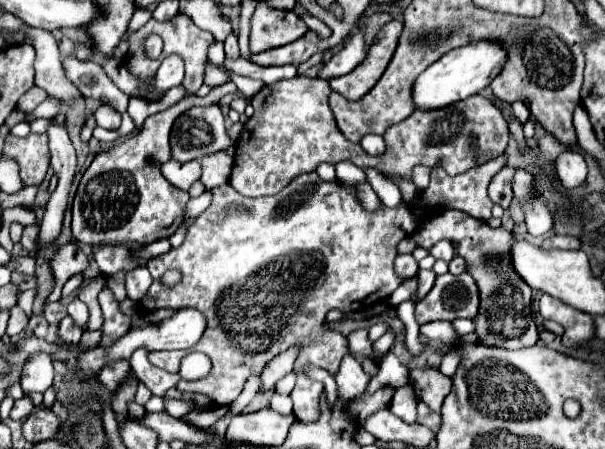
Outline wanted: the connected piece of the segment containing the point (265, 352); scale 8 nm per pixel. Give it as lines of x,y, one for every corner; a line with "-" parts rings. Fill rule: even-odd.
503,154
503,156
497,156
495,160
489,160
489,162
481,164
481,166
475,166
475,168
467,170
465,174
459,174
459,176
453,176
453,178
447,176
447,174
443,172
443,168
433,168
433,172
431,172
431,184
429,184
429,188
425,190
425,202
423,202
421,206
419,206
419,204
411,204
411,206
409,206
407,202
403,202
399,208
381,208
381,210
377,210
377,212
367,212
367,210
357,202
355,192
353,192
351,188
347,188
345,184
341,184
341,182
323,182
317,174
303,174
303,176
299,176
295,182
291,182
285,190
281,190
279,194
267,196
267,198
245,198
245,196
241,196
239,192
235,192
235,190
231,188
231,184
221,184
221,186
213,188
213,190
211,190
211,194
213,194
211,206
189,226
189,232
187,232
185,242
183,242
179,248
171,248
165,256
157,256
157,258
153,258
153,260
147,262
147,268
149,268
151,276
153,276
153,282
151,282
149,290
147,290
147,294
153,298
153,308
155,308
155,310
159,310
159,308
173,308
173,310
177,310
177,308
185,308
185,306
197,308
199,312
203,312
203,314
207,316
207,330
205,330
203,338
201,338
193,348
187,348
187,350
171,350
171,352
149,352
149,354
147,354
147,360
149,360
153,366
163,368
163,370
167,370
167,372
179,372
179,364
181,364
181,360
183,360
189,352
203,352
203,354
207,354
207,356
211,358
211,362
213,362
211,372
209,372
205,378
201,378
201,380
193,380
193,382
191,382
191,380
179,380
179,390
183,390
183,392
201,392
201,394
205,394
207,398
211,398
215,406
227,406
227,404
231,404
231,402
241,394
241,390
243,390
243,386
245,386
245,382
247,382
247,378
249,378
251,374
261,374
263,368
267,366
267,362
271,362
277,354
281,354
283,350
289,350
291,346
297,346
297,348
299,348
299,354
297,354
295,368
293,368
293,372
295,372
295,376
297,376
297,388
293,388
293,414
295,414
295,418
301,420
301,422
315,422
315,420
319,420
319,414
321,414
319,404
321,404
323,384
321,384
321,382
307,380
307,376
303,374
303,366
305,366
305,364
315,364
315,366
325,368
331,376
335,376
337,370
339,370
341,358
349,354
347,336
343,336
341,332
335,332
335,330
327,328
327,326
325,326
325,322
327,322
325,314
327,314
329,310
333,310
333,308
339,308
339,310
361,310
361,308
363,308
363,310
367,310
367,308
371,308
377,300
387,300
387,296
389,296
399,284
403,284
403,278
397,276
397,272
395,272
395,268
393,268
393,260
395,260
395,256
397,256
397,248
395,248
397,242
403,240
403,238
407,238
407,236
409,236
409,230
415,232
415,228
419,226
421,214
425,214
425,212
431,214
437,206
441,206
441,200
443,200
443,208
463,210
463,212
467,212
467,214
471,214
471,216
475,216
475,218
479,218
479,220
489,220
489,218
491,218
491,206
493,206
493,202
491,202
489,196
487,196
487,186
489,186
489,182
491,182
491,178
499,172
499,168
503,168
505,162
507,162
507,158
505,158
505,154
-
167,270
179,270
179,272
181,272
181,280
179,280
179,284
175,284
173,288
167,288
167,286
161,282
161,278
163,278
163,274
165,274

